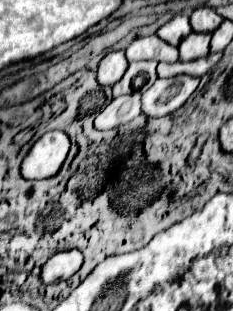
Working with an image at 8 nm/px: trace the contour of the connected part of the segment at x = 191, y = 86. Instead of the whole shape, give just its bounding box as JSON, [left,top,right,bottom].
[141,74,199,118]

